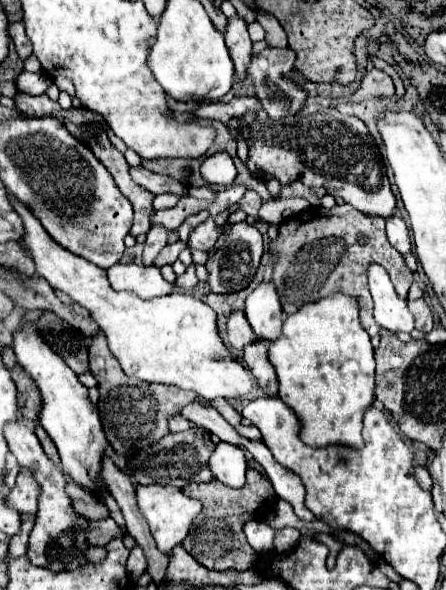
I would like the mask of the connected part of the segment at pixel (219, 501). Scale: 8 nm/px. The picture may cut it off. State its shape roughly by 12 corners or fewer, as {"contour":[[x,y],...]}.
{"contour":[[214,479],[182,491],[204,505],[184,549],[206,569],[254,569],[244,525],[274,511],[270,481]]}

